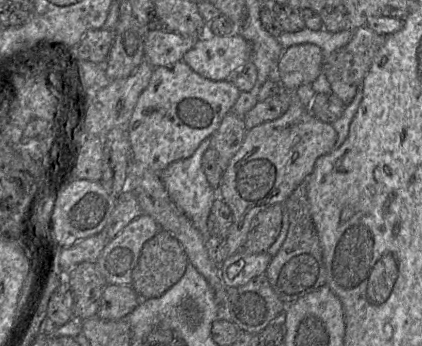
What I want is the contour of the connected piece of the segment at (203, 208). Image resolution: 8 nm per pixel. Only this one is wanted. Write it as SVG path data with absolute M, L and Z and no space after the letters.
M210 137L205 138L190 157L172 162L160 173L160 178L170 198L201 232L206 231L212 204L218 196L217 189L209 184L202 168L202 156L210 144Z

